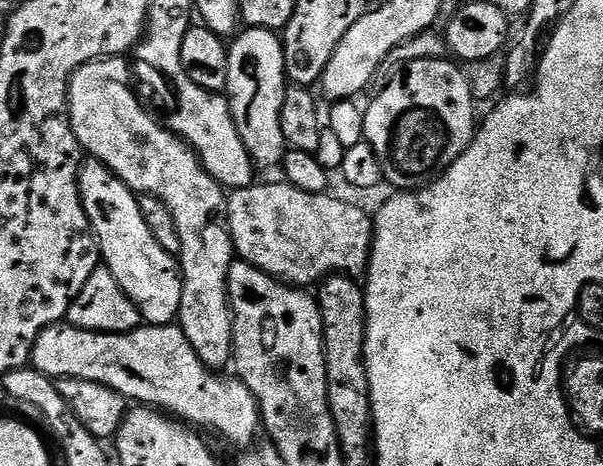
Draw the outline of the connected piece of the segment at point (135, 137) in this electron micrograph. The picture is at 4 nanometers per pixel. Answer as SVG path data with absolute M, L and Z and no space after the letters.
M107 57L105 59L94 59L90 63L86 63L80 69L76 69L76 73L70 78L70 88L68 89L68 105L70 106L70 128L76 137L76 141L82 146L83 152L89 158L99 159L106 168L110 170L116 177L120 177L127 185L129 185L135 193L142 195L151 195L160 201L164 201L164 205L168 205L168 209L172 213L172 221L176 221L176 229L180 233L180 266L182 268L182 292L180 293L180 309L176 320L177 326L181 327L184 337L188 337L188 345L192 345L192 349L196 349L196 357L200 357L200 361L204 361L204 365L210 368L211 371L218 373L223 369L229 368L232 363L234 353L234 328L232 326L232 312L230 310L230 301L226 294L226 275L230 271L231 263L235 262L236 252L234 243L230 240L230 231L227 230L224 222L224 189L212 178L207 175L202 169L202 164L199 163L197 155L170 130L169 127L158 123L142 108L143 100L130 88L130 79L132 83L132 71L126 68L127 60L122 57Z

